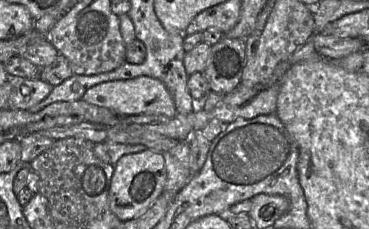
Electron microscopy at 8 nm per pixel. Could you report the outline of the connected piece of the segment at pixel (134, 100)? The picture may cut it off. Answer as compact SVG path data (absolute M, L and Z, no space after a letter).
M147 76L97 84L85 92L82 100L127 116L164 115L169 119L177 116L173 98L165 84L158 79Z

